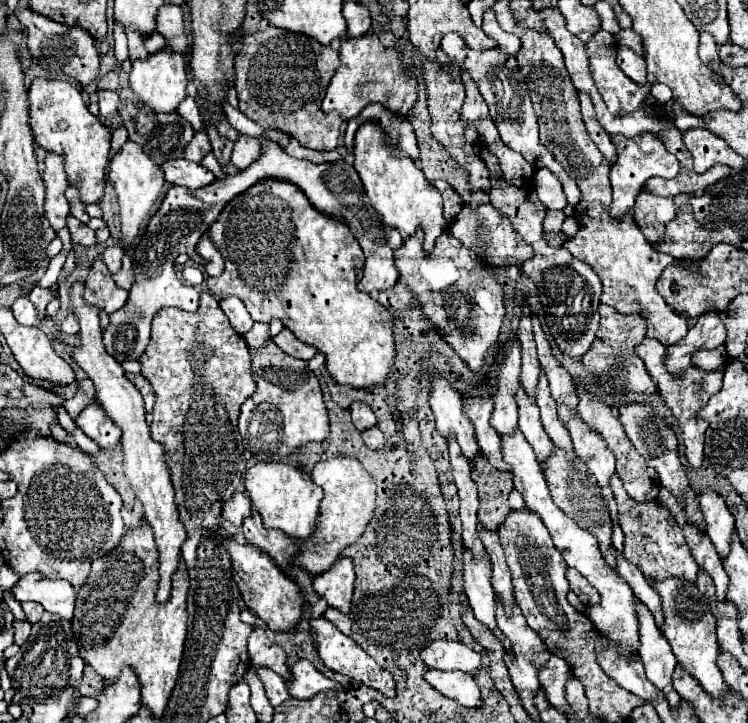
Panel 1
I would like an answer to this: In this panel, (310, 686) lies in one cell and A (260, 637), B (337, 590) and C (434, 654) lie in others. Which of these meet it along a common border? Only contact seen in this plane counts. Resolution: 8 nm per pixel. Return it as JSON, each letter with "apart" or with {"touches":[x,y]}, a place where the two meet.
{"A":{"touches":[290,672]},"B":"apart","C":"apart"}

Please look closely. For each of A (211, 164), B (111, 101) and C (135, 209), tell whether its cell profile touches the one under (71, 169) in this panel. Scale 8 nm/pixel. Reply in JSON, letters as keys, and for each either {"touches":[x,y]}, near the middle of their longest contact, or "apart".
{"A":"apart","B":{"touches":[102,121]},"C":{"touches":[106,167]}}

